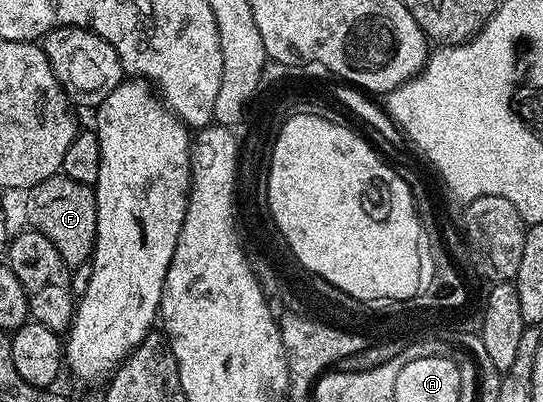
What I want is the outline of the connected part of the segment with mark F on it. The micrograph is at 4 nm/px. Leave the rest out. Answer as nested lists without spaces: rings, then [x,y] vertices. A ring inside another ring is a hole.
[[[57,173],[31,187],[27,195],[31,230],[41,231],[46,237],[50,237],[54,249],[58,249],[68,268],[75,269],[78,265],[89,262],[96,247],[98,213],[95,190],[89,184],[79,183]]]

